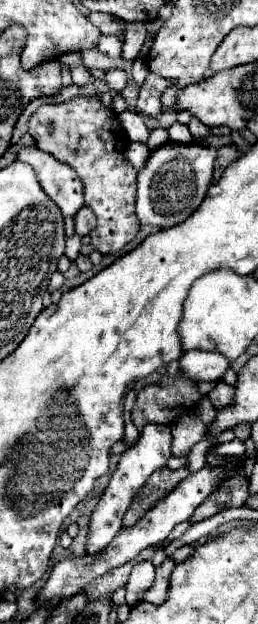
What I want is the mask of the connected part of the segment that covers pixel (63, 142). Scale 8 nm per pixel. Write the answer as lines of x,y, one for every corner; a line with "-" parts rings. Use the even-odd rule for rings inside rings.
76,97
74,101
60,105
44,103
30,117
28,133
34,137
38,149
70,165
82,179
86,205
98,217
98,227
90,235
94,249
106,255
116,253
130,243
140,227
134,213
136,169
122,155
128,145
128,137
124,135
114,111
106,109
96,97

